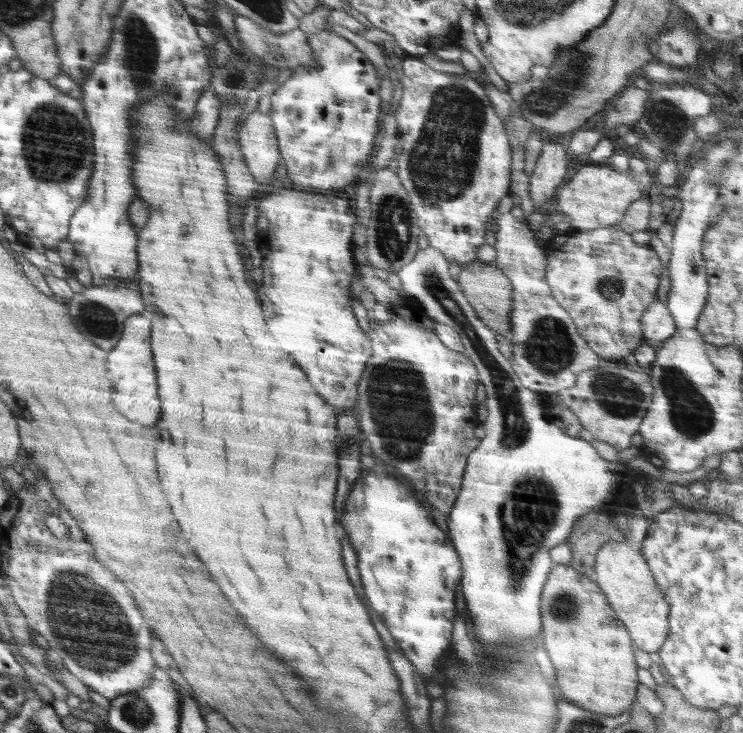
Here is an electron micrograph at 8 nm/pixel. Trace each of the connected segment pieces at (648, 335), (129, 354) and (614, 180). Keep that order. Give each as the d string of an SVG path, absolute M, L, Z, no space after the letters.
M654 302L648 306L641 318L644 339L649 345L658 350L660 343L670 338L675 331L675 324L667 304Z
M134 313L126 319L120 340L108 351L108 380L114 383L114 392L118 392L120 402L116 408L128 420L140 426L155 426L160 416L160 400L156 388L156 367L152 360L150 344L150 318L141 313Z
M585 164L574 168L575 174L570 182L561 185L556 194L556 199L553 205L558 211L568 218L568 228L580 231L590 231L596 228L604 228L616 226L628 207L635 200L640 200L646 196L646 191L643 191L634 178L629 177L623 172L618 172L616 169L603 164Z

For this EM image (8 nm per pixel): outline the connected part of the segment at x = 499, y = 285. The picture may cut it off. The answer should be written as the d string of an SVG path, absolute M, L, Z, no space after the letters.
M474 260L466 263L462 268L457 283L461 286L462 292L466 296L468 303L476 311L478 318L492 331L494 334L502 334L508 336L510 333L510 311L512 311L513 286L510 279L491 263L484 263L480 260Z

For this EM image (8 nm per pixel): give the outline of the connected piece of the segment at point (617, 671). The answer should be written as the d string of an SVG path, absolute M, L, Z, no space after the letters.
M558 564L548 575L548 582L542 592L542 638L556 670L556 680L564 698L594 713L618 716L628 711L636 701L639 685L634 642L630 640L624 624L610 607L606 595L593 577L577 572L570 564Z

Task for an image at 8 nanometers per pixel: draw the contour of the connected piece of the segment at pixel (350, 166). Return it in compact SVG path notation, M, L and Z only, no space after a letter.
M320 30L316 35L310 35L307 38L307 44L311 49L311 52L314 52L314 58L316 62L320 64L318 70L306 70L306 68L296 68L296 71L271 95L272 102L272 114L270 118L277 136L278 140L278 149L280 152L280 157L284 160L284 166L286 166L286 174L290 176L292 184L298 186L298 189L308 190L310 192L320 192L320 194L334 194L337 193L343 194L344 188L350 186L350 184L358 184L359 181L363 178L364 167L367 164L367 157L372 153L374 146L374 140L376 133L378 132L378 117L380 115L380 82L377 77L376 68L372 63L366 58L366 56L352 44L348 42L346 38L338 36L334 31L329 32L329 30Z

